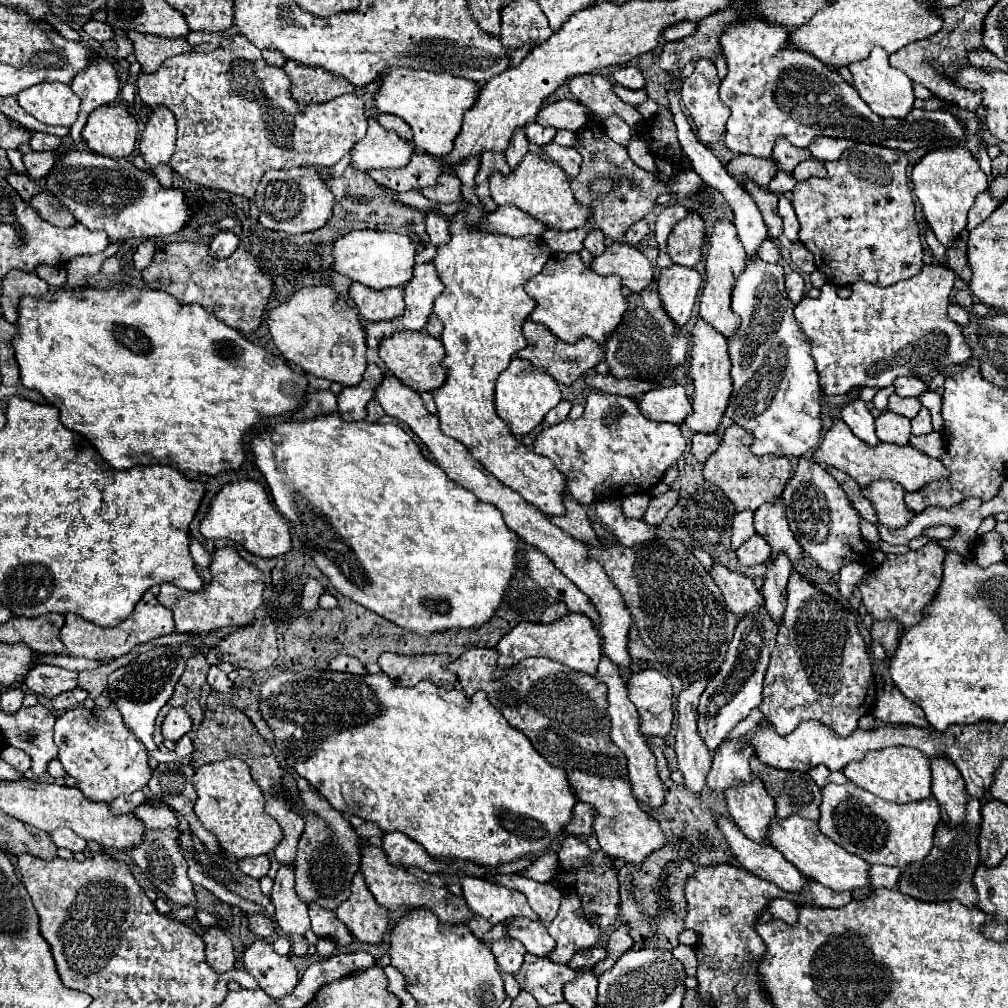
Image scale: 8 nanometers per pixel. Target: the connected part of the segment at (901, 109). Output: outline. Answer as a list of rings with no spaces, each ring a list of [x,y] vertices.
[[[872,49],[872,53],[866,59],[848,65],[848,69],[852,71],[854,87],[858,89],[860,97],[870,105],[870,109],[874,109],[876,115],[902,119],[914,109],[916,95],[914,95],[914,89],[912,89],[912,81],[900,69],[890,67],[888,53],[884,49]]]

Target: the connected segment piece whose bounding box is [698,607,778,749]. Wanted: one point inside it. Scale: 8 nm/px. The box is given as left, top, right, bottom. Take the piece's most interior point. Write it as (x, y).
(730, 696)

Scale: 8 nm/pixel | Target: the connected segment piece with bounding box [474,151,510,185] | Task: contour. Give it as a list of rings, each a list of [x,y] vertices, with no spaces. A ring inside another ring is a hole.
[[[486,151],[486,153],[480,157],[480,169],[478,169],[476,177],[474,177],[476,185],[488,181],[490,175],[496,173],[496,171],[506,177],[506,173],[510,171],[510,167],[508,167],[508,163],[506,163],[506,157],[504,157],[504,153],[488,153],[488,151]]]

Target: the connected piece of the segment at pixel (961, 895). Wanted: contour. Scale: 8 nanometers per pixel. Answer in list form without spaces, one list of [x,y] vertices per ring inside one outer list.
[[[970,799],[966,811],[968,811],[968,819],[956,829],[948,829],[944,823],[936,825],[932,851],[928,853],[926,859],[916,861],[902,871],[900,881],[898,881],[900,893],[906,893],[920,901],[956,899],[968,907],[974,907],[978,903],[978,891],[972,879],[978,867],[978,833],[980,833],[980,823],[982,823],[980,801]]]

